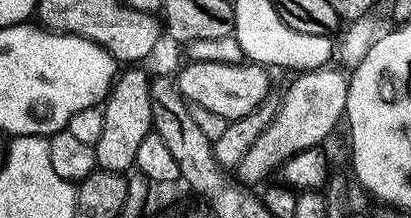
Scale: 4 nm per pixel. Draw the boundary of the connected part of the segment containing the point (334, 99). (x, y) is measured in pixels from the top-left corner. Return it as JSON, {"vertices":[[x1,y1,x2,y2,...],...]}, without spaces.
{"vertices":[[326,65,319,70,300,72,286,91,283,101,274,112,272,122,240,163,233,169,236,178,246,186,265,178,272,170,278,170,295,153,320,146,344,118,349,80,346,72]]}

